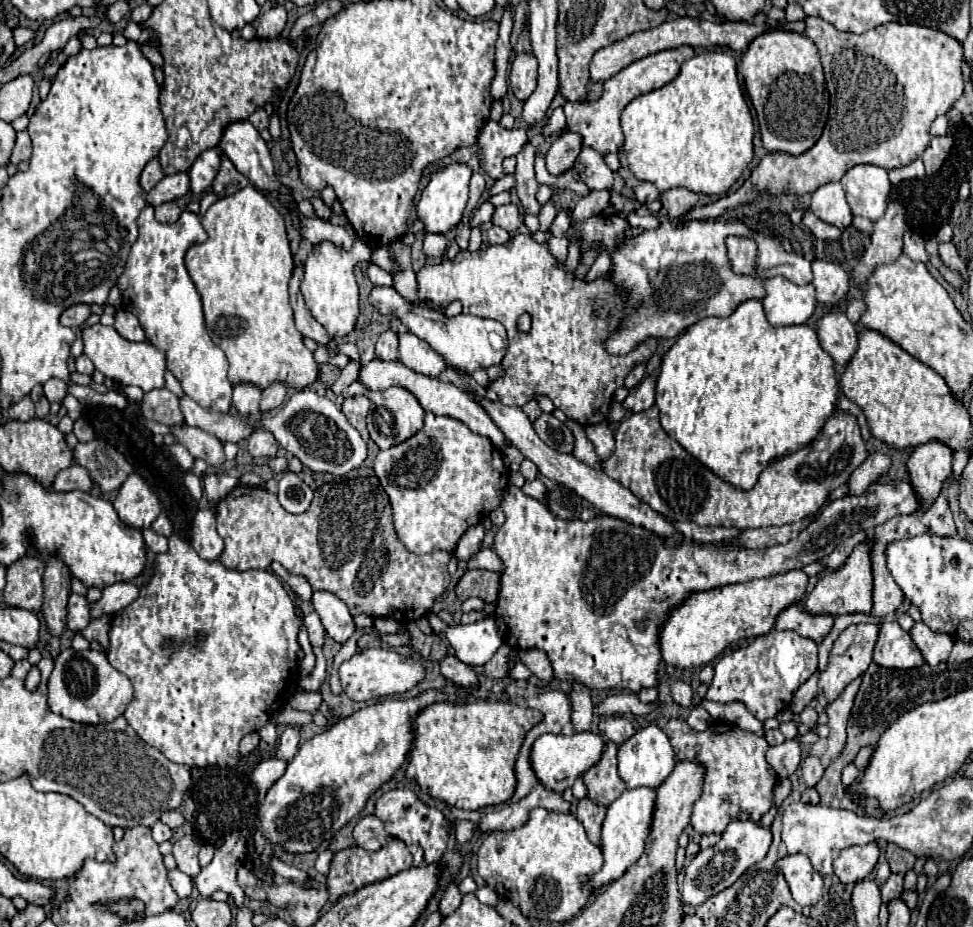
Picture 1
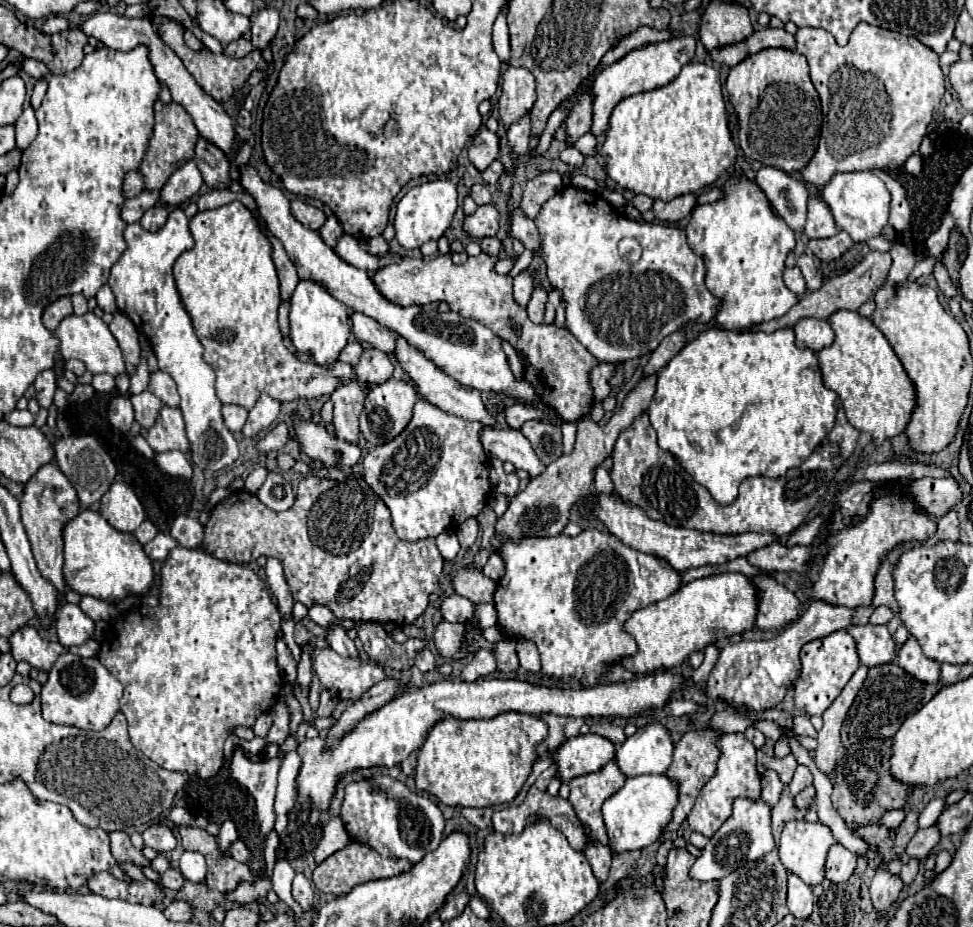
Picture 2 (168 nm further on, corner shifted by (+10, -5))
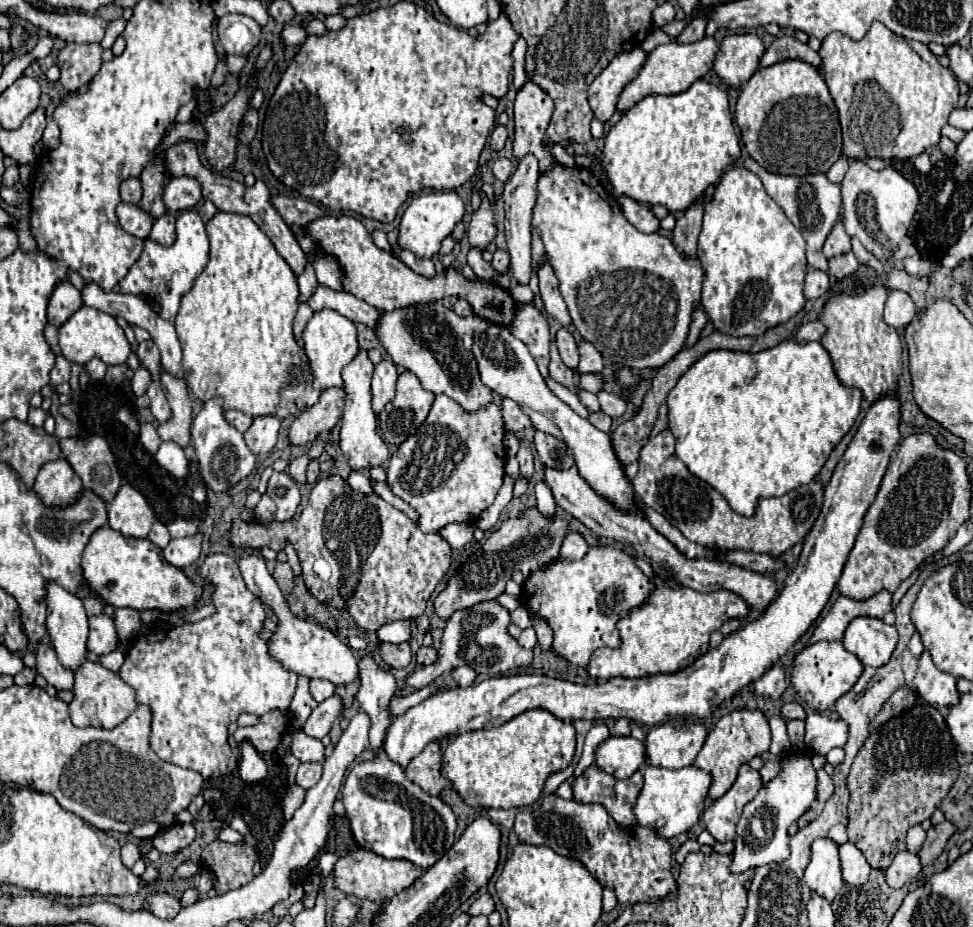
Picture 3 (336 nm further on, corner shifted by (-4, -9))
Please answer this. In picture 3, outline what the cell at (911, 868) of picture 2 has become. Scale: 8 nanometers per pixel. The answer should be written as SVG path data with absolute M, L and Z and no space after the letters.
M944 820L942 824L936 824L936 826L932 826L928 830L926 840L924 840L924 844L922 844L920 852L918 852L924 866L932 864L938 858L938 854L944 850L944 846L946 846L946 842L948 842L948 838L952 834L954 834L954 826L948 820Z

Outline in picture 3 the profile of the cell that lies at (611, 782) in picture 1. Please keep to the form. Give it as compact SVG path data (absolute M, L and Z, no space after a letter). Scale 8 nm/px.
M592 764L584 770L582 776L574 778L572 798L584 804L590 804L590 802L602 804L618 824L634 826L636 816L632 808L636 804L636 796L640 794L642 784L644 784L644 778L640 772L636 772L626 780L618 780L606 774L596 764Z

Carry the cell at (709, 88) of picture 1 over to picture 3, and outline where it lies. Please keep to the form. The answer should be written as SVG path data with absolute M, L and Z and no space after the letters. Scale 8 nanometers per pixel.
M696 80L686 92L676 96L646 96L626 110L618 124L604 138L604 166L614 194L628 196L640 204L662 204L668 212L686 210L708 186L716 184L722 172L740 156L740 142L734 134L726 92L706 80Z

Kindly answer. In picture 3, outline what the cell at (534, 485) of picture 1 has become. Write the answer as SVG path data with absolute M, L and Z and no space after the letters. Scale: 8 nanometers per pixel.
M520 440L520 448L516 454L518 462L520 462L520 476L530 478L532 470L534 470L534 456L532 456L532 448L530 448L530 440Z

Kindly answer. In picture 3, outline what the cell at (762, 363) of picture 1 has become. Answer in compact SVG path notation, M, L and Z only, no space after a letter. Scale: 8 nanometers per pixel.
M784 340L756 354L712 350L702 356L668 394L668 428L676 438L676 454L686 468L718 490L734 512L750 518L762 498L784 496L818 476L834 446L854 426L860 402L862 392L838 380L830 354L820 342L800 346L794 340Z

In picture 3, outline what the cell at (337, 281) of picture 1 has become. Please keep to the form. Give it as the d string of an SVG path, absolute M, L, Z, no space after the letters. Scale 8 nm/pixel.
M320 310L312 316L312 320L304 328L304 348L310 358L312 374L314 374L314 388L326 390L332 386L342 386L342 368L356 356L358 340L356 340L356 326L346 316L340 316L336 310Z

